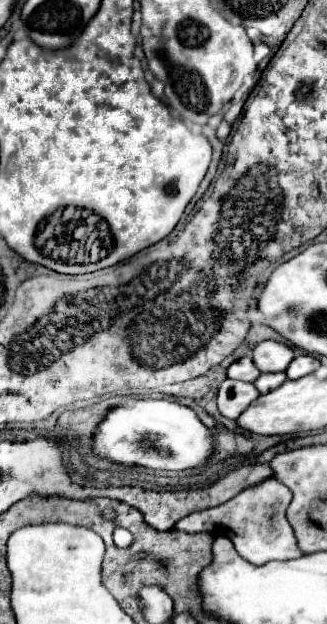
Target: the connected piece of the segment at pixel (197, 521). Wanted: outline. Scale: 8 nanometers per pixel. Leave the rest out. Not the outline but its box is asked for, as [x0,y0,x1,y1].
[173,477,303,565]

